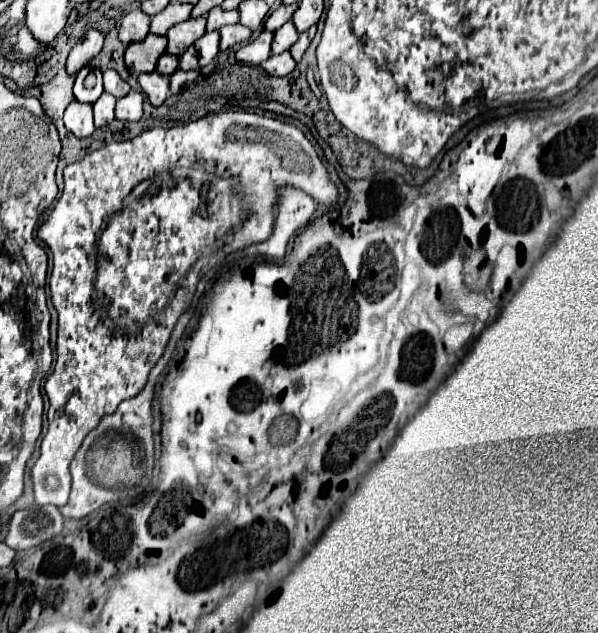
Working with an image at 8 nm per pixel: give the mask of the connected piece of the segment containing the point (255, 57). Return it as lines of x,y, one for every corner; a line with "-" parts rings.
262,30
262,34
248,42
246,46
236,50
236,60
238,62
246,62
246,64
260,64
266,58
270,58
270,44
272,44
272,32
270,30

